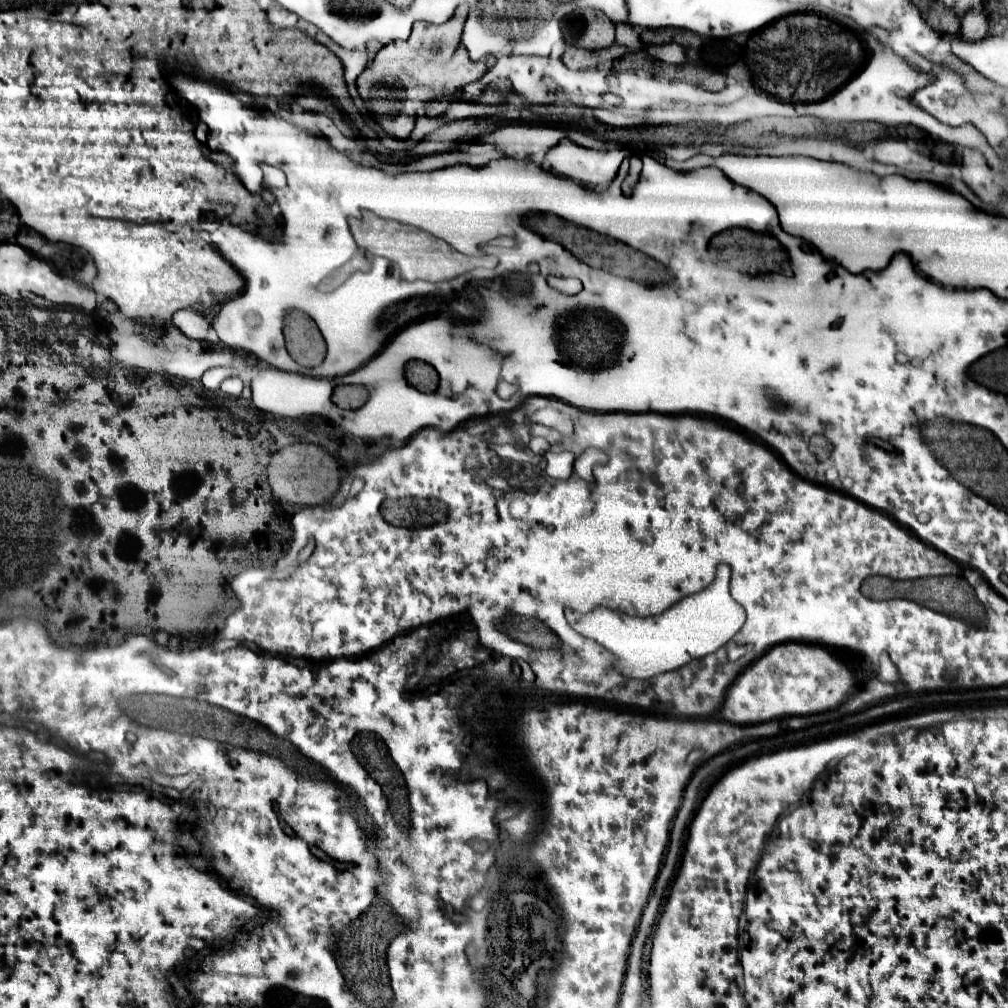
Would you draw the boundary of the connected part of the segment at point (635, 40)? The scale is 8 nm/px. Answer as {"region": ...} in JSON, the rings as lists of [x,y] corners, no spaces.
{"region":[[[627,22],[625,24],[617,24],[617,44],[627,46],[629,50],[643,48],[641,40],[639,40],[639,36],[635,32],[635,28],[631,24],[627,24]]]}

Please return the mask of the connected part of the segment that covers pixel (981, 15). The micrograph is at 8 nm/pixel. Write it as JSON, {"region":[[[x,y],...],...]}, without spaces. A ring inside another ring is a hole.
{"region":[[[973,8],[963,16],[963,22],[961,22],[963,38],[979,40],[979,38],[987,36],[987,30],[989,30],[989,18],[987,18],[987,14],[983,10]]]}

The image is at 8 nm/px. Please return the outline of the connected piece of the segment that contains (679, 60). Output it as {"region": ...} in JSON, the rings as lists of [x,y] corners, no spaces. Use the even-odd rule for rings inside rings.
{"region":[[[663,44],[663,46],[649,46],[645,48],[653,58],[665,62],[665,64],[683,64],[685,62],[685,50],[679,44]]]}

